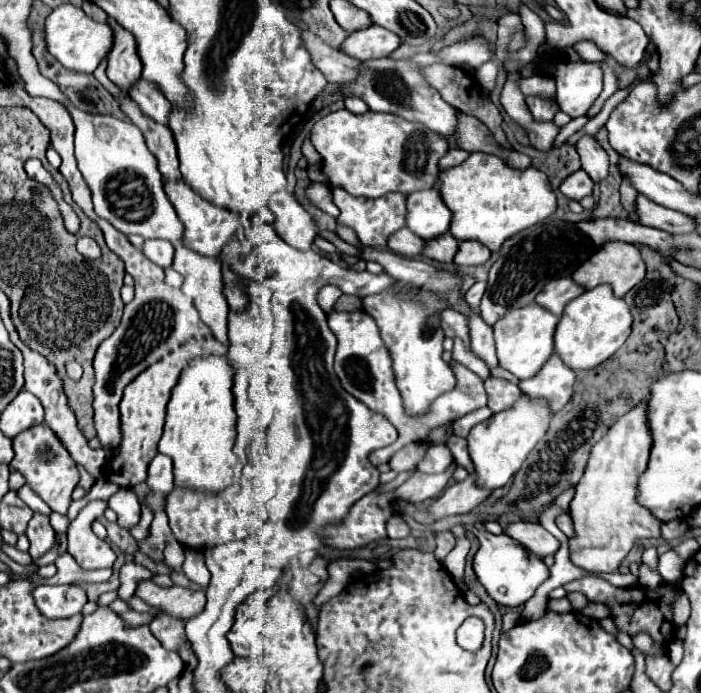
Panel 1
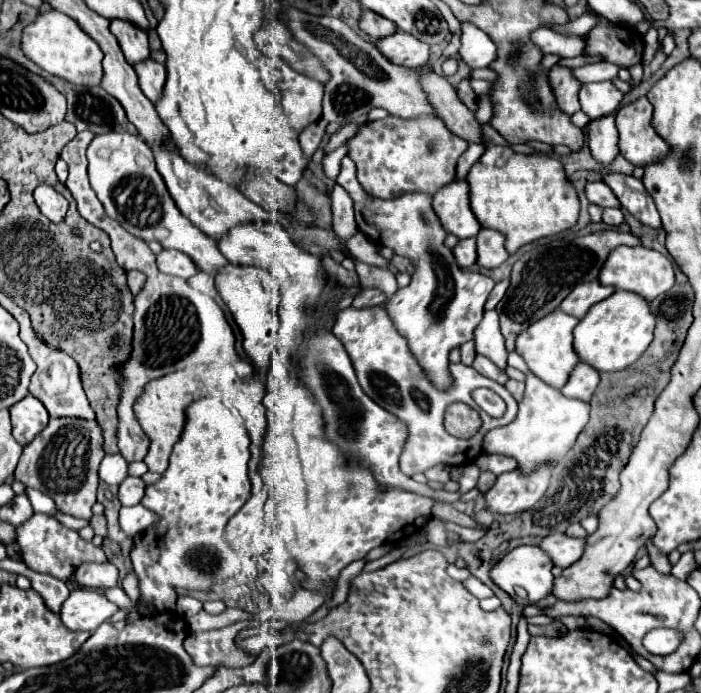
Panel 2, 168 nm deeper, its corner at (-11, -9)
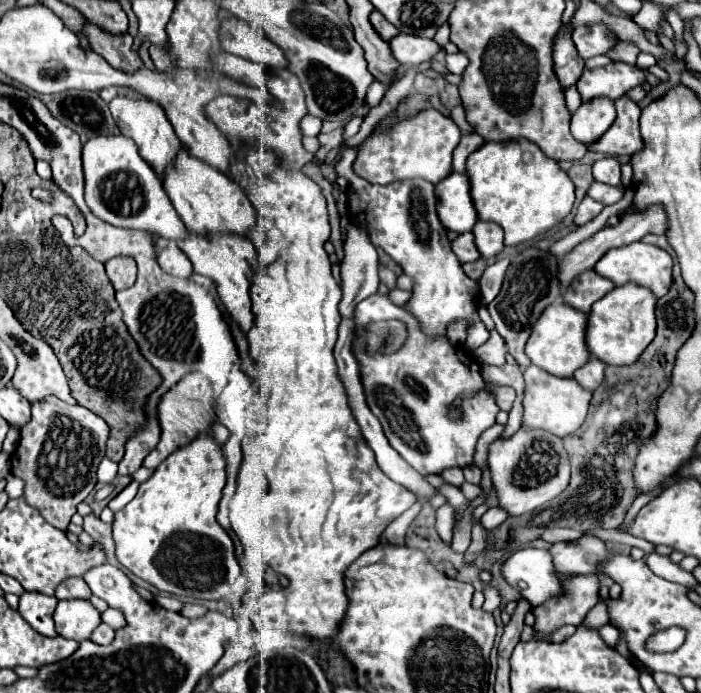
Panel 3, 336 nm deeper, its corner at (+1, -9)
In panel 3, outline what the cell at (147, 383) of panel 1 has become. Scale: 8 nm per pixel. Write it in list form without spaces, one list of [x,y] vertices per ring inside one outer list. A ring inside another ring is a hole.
[[[200,372],[186,374],[158,402],[158,424],[162,428],[162,434],[160,434],[160,442],[156,444],[156,448],[144,458],[142,466],[154,470],[168,454],[172,454],[172,450],[192,442],[196,436],[206,432],[210,428],[212,414],[214,414],[214,388],[212,388],[212,384]]]

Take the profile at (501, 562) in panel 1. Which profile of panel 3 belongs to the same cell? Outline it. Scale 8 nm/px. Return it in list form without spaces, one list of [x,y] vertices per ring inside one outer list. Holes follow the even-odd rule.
[[[522,548],[516,550],[502,564],[504,580],[520,590],[522,598],[526,598],[532,606],[540,606],[548,598],[560,594],[560,578],[552,566],[552,558],[548,550],[538,548]]]

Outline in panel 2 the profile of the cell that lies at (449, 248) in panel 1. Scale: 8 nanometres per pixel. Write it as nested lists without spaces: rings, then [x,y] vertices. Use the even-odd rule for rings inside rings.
[[[466,238],[466,240],[460,240],[456,246],[454,246],[454,256],[458,260],[458,264],[462,268],[472,268],[476,264],[476,238]]]

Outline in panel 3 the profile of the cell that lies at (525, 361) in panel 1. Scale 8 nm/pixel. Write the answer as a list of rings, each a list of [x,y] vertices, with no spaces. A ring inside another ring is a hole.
[[[554,302],[544,310],[544,314],[540,314],[540,318],[536,320],[536,326],[532,326],[532,334],[526,342],[526,356],[534,366],[542,368],[544,372],[558,378],[570,378],[588,360],[584,330],[586,330],[584,312],[578,312],[562,302]]]

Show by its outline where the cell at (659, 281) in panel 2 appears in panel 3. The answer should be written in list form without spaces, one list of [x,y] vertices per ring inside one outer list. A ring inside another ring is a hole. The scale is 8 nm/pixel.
[[[636,242],[636,244],[630,244],[626,248],[616,248],[616,250],[610,250],[608,254],[604,254],[600,258],[600,262],[594,266],[594,270],[612,280],[616,286],[624,286],[628,282],[634,282],[638,286],[644,286],[648,290],[652,290],[652,294],[656,298],[664,296],[672,284],[672,258],[668,252],[664,252],[662,248],[658,246],[652,246],[652,244],[644,244],[644,242]]]

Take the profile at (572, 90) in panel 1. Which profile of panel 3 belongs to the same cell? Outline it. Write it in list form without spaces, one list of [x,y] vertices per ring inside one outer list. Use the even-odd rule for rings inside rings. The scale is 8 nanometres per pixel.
[[[610,62],[604,68],[584,70],[576,90],[582,96],[582,102],[590,102],[600,96],[608,96],[610,100],[620,98],[630,88],[638,86],[644,80],[644,72],[636,66],[628,66],[624,62]]]

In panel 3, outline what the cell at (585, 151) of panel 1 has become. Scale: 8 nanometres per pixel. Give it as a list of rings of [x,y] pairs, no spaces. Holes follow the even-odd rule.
[[[602,98],[600,102],[584,102],[572,116],[570,132],[578,142],[590,146],[612,126],[614,118],[614,102],[608,102],[608,98]]]

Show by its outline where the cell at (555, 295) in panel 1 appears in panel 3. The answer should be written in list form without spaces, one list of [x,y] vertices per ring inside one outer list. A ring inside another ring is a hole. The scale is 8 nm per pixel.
[[[586,270],[564,290],[562,302],[588,314],[590,306],[596,300],[600,300],[604,294],[608,294],[612,288],[614,288],[612,282],[598,276],[594,270]]]

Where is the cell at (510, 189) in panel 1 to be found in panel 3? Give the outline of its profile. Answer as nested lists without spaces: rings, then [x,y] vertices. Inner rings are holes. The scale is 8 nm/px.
[[[522,140],[518,144],[502,144],[502,142],[482,144],[482,148],[478,148],[468,156],[466,174],[470,178],[470,196],[478,212],[478,218],[502,226],[504,246],[516,246],[548,232],[552,226],[556,226],[570,214],[574,204],[574,184],[568,178],[568,174],[558,166],[556,160],[546,158],[542,150],[528,140]]]

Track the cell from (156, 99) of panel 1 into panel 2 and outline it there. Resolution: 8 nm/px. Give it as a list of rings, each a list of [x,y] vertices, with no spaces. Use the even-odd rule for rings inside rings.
[[[146,58],[144,62],[136,62],[134,64],[134,70],[138,74],[142,92],[152,102],[156,102],[160,98],[160,92],[164,88],[164,82],[166,82],[166,68],[164,68],[164,64],[160,64],[160,62],[152,60],[152,58]]]

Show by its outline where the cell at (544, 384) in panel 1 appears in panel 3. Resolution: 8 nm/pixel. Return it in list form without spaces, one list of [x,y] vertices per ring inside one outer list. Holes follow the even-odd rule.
[[[590,358],[590,362],[586,362],[580,370],[576,370],[574,380],[586,388],[586,390],[596,390],[600,386],[600,382],[604,380],[604,364],[596,358]]]

